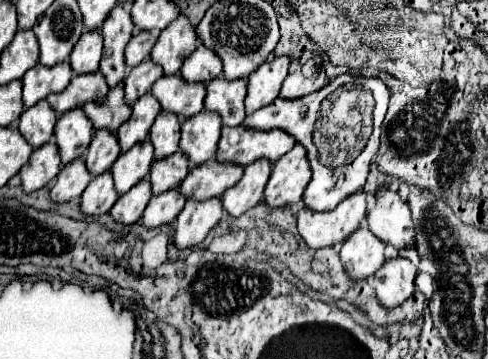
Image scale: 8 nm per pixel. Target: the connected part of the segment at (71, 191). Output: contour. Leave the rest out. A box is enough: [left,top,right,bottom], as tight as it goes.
[51,160,91,204]

